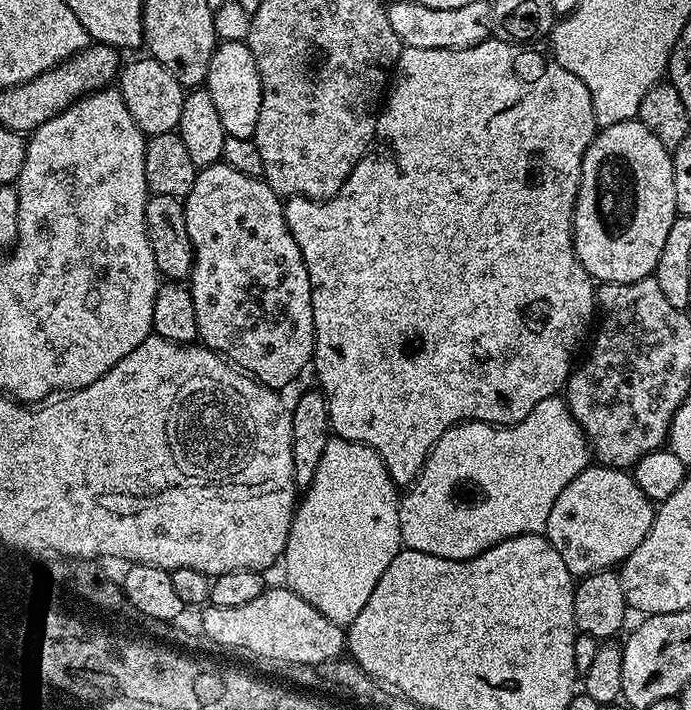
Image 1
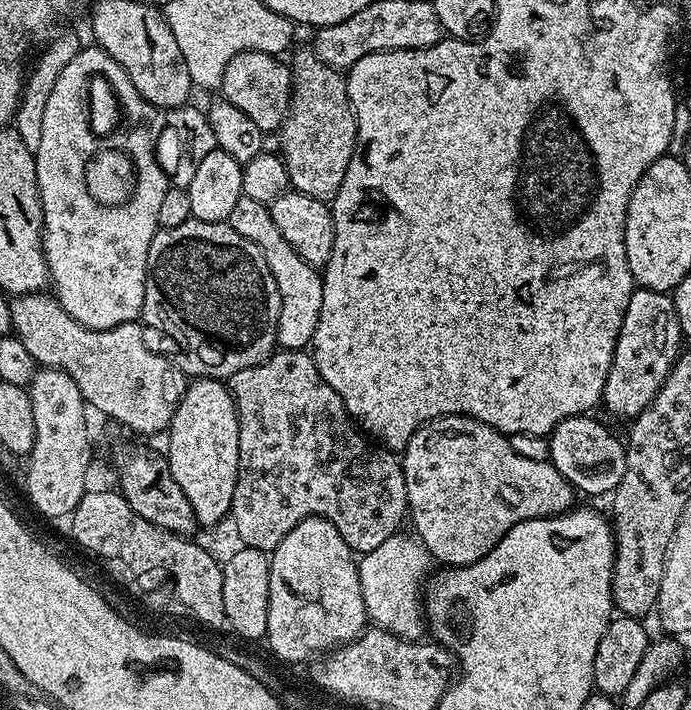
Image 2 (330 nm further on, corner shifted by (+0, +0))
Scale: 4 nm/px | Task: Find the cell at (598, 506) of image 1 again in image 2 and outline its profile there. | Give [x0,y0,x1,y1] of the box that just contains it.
[402,416,574,568]

